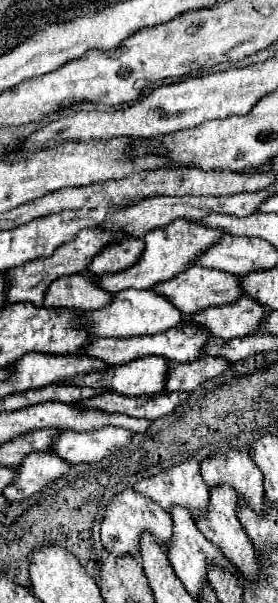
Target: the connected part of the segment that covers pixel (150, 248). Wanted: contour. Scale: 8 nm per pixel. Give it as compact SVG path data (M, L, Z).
M176 219L170 225L152 229L146 233L146 237L144 237L146 249L144 249L144 253L136 265L132 265L128 271L122 271L122 273L102 275L102 277L98 277L98 283L102 283L102 287L106 291L112 291L112 293L118 293L118 291L124 291L130 287L132 289L150 289L152 285L156 285L160 281L168 281L174 275L182 273L184 269L192 267L196 263L196 259L204 251L208 251L212 245L216 245L224 235L226 235L224 231L206 227L202 223L188 221L188 219Z

